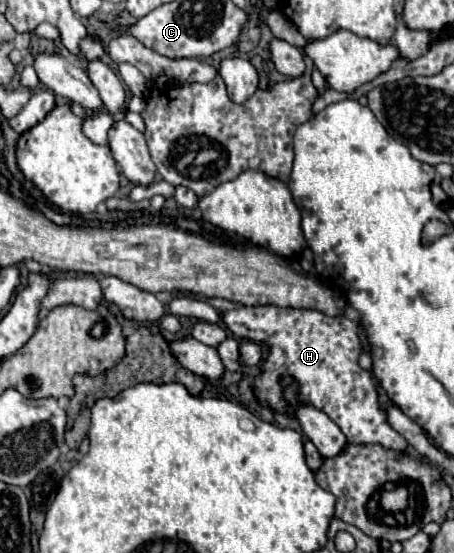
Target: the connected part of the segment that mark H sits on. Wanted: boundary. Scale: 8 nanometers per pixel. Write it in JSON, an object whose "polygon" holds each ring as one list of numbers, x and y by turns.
{"polygon":[[263,305,233,309,223,315,223,321,233,335,267,343,271,347,271,353,265,359,265,371,255,385,257,397,263,405,279,411,291,409,283,399,279,385,279,377,289,373,299,381,301,401,325,411,349,443,379,443,387,449,393,447,395,451,407,449,407,441,391,429,385,411,379,409,371,373,357,365,361,353,357,335,361,333,361,325,357,311,347,307,343,315,329,317,311,309,281,309,275,305]]}

